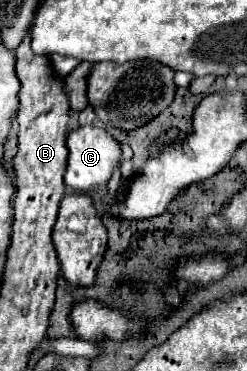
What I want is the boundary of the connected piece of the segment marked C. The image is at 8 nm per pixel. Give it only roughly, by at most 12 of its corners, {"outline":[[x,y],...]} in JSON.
{"outline":[[92,124],[68,132],[66,186],[106,184],[120,146]]}

